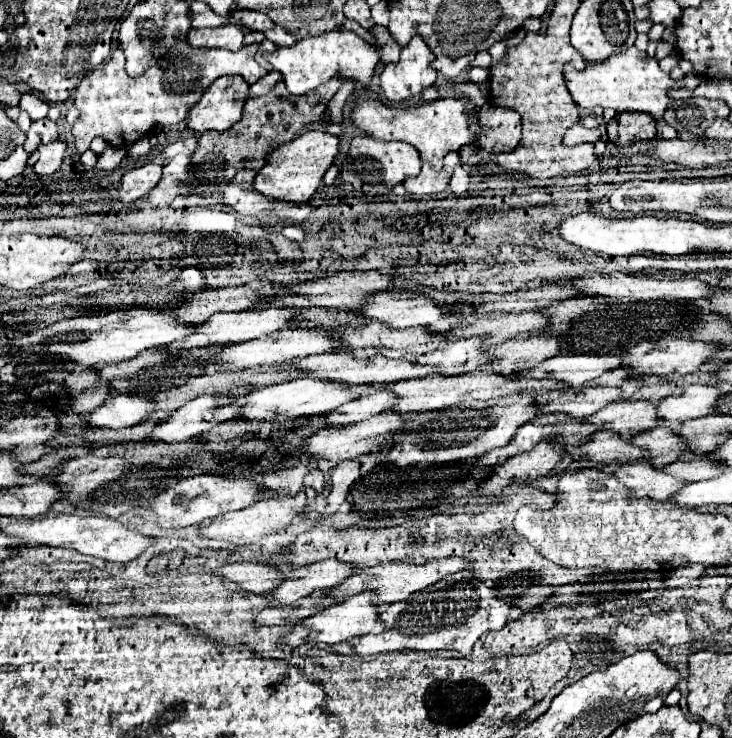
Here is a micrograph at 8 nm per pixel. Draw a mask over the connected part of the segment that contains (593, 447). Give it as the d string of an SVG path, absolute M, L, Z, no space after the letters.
M608 430L594 432L590 442L582 446L586 458L594 460L596 464L612 464L612 462L636 462L646 458L644 450L636 450L636 446L628 446L628 440L616 438L616 434L608 434Z

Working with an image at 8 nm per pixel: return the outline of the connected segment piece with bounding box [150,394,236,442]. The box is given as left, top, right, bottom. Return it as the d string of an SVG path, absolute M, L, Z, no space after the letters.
M204 394L182 408L174 410L172 416L162 422L150 440L162 440L162 442L184 442L192 440L206 430L210 430L214 424L234 420L236 418L236 404L226 406L214 406L214 400L218 400L218 394Z

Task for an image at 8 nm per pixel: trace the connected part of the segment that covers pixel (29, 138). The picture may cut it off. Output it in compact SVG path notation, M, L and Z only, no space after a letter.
M48 118L34 120L28 134L26 134L24 150L32 154L38 148L38 144L46 144L46 142L52 142L56 138L58 138L58 126L52 120L48 120Z

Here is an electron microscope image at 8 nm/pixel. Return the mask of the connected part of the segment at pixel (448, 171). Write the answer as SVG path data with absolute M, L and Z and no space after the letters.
M452 152L446 156L444 168L438 172L434 166L422 164L422 170L416 178L406 178L402 184L406 188L406 192L416 194L416 196L428 196L428 194L438 194L444 192L448 188L450 176L452 176L452 168L460 162L458 152Z

